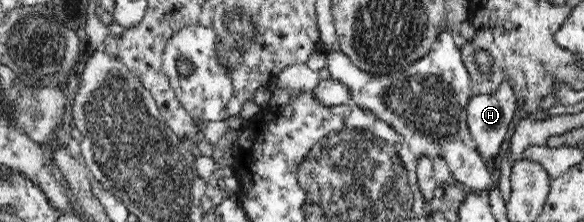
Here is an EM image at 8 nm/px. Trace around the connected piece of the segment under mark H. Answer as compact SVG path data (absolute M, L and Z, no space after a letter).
M502 83L495 93L471 96L467 113L475 147L485 164L489 163L499 155L511 121L519 115L511 84Z

